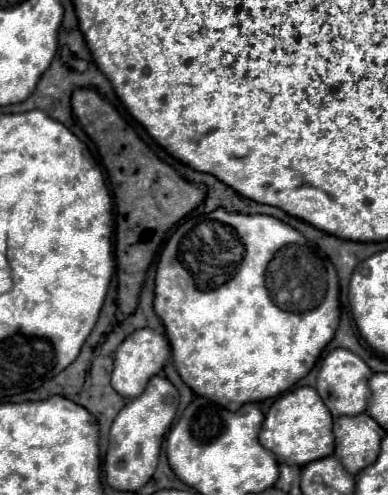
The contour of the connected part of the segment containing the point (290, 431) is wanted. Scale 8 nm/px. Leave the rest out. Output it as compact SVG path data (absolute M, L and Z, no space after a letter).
M300 386L282 394L268 410L266 420L260 432L260 444L274 452L276 458L284 464L304 466L318 458L326 458L334 452L334 434L332 434L332 416L324 406L322 398L312 386Z

